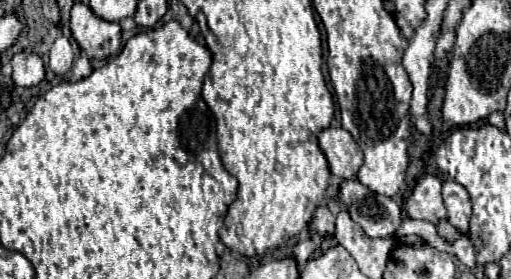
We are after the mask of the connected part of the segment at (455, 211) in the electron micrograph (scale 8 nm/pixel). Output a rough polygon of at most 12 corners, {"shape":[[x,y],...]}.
{"shape":[[442,183],[448,221],[468,233],[472,203],[460,183]]}

